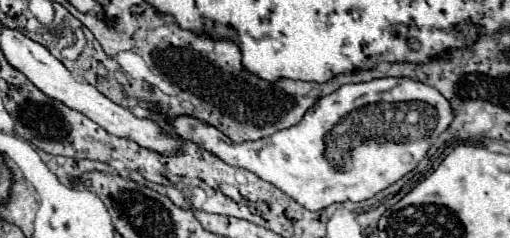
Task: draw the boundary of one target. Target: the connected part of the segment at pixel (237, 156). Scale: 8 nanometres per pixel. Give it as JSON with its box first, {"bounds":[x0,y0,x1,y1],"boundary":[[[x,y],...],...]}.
{"bounds":[172,77,454,211],"boundary":[[[386,77],[338,87],[334,93],[320,97],[306,111],[304,119],[298,125],[278,131],[260,141],[236,145],[228,137],[224,137],[218,129],[212,129],[210,125],[204,125],[202,121],[188,115],[174,119],[172,125],[180,137],[192,139],[194,143],[198,143],[200,147],[204,147],[206,151],[214,153],[216,157],[220,157],[230,165],[244,167],[256,173],[260,179],[272,183],[306,209],[322,211],[332,203],[370,199],[376,193],[390,187],[392,183],[396,183],[398,179],[402,179],[406,173],[416,169],[416,165],[426,157],[430,145],[438,139],[442,131],[448,129],[452,121],[454,111],[440,91],[420,81],[412,81],[408,77]]]}

